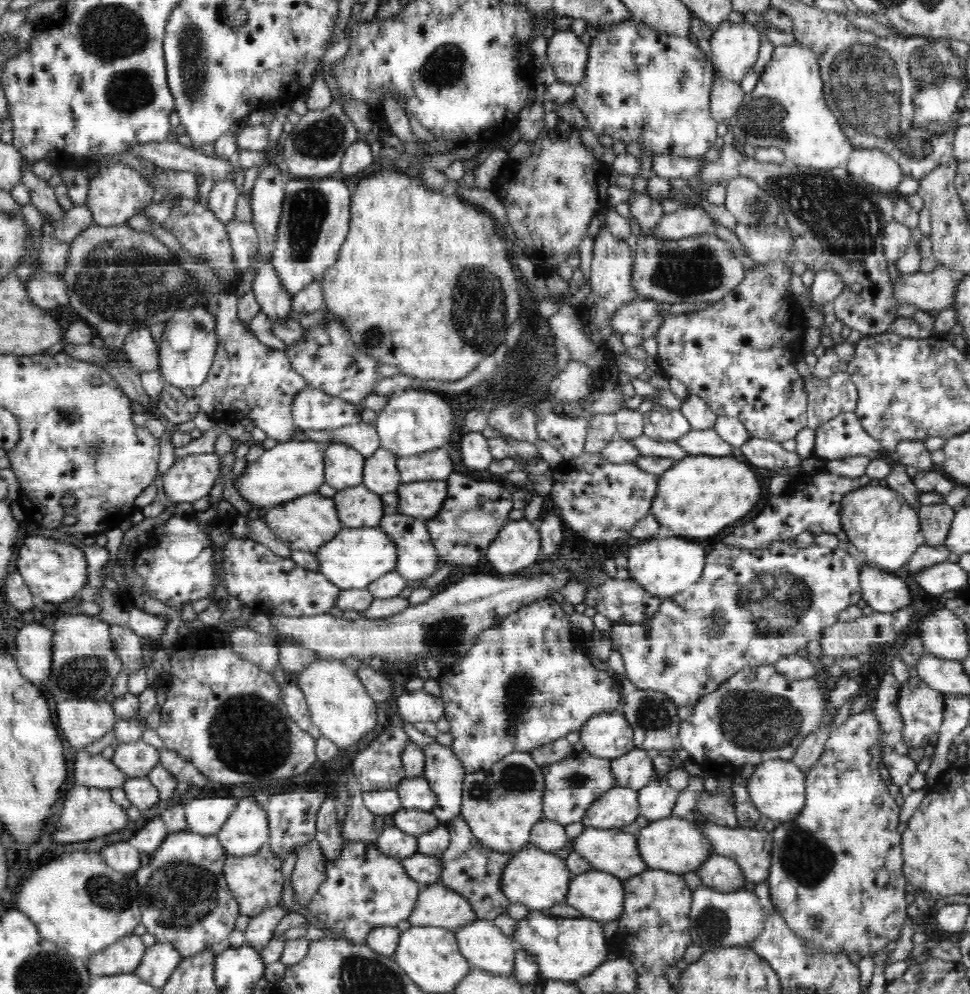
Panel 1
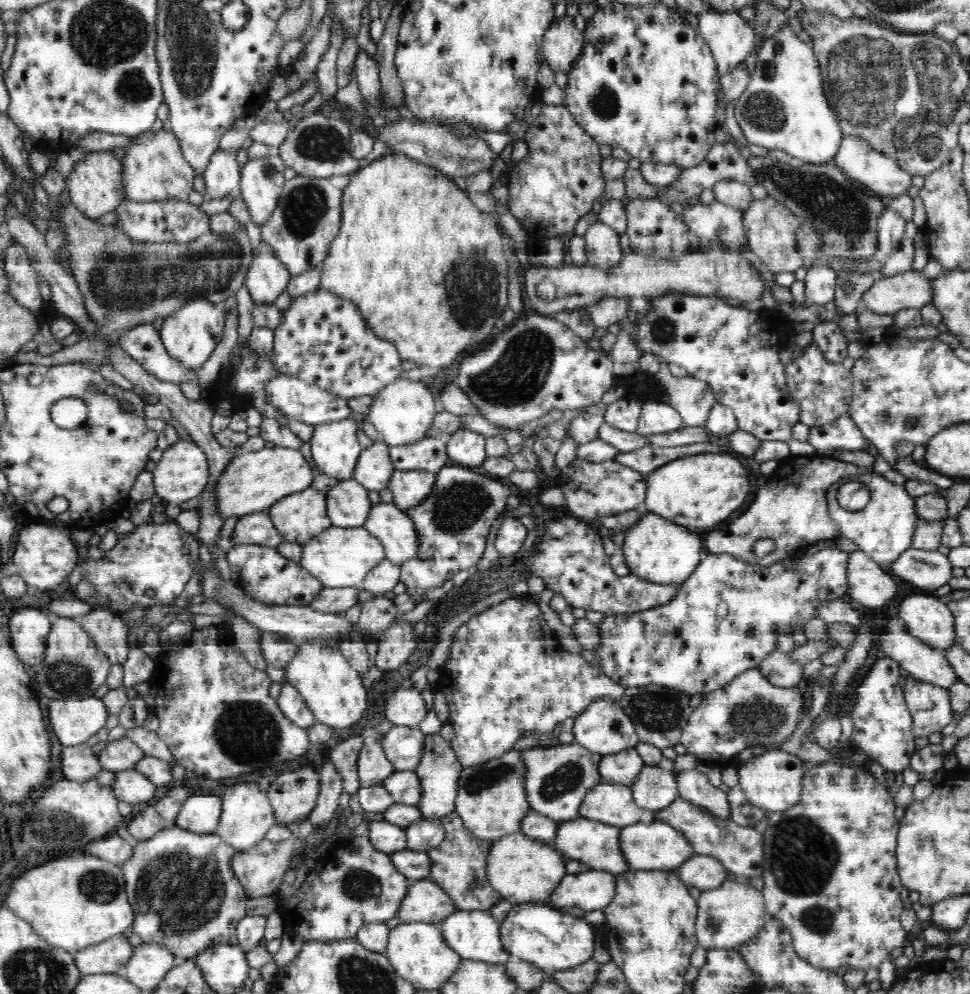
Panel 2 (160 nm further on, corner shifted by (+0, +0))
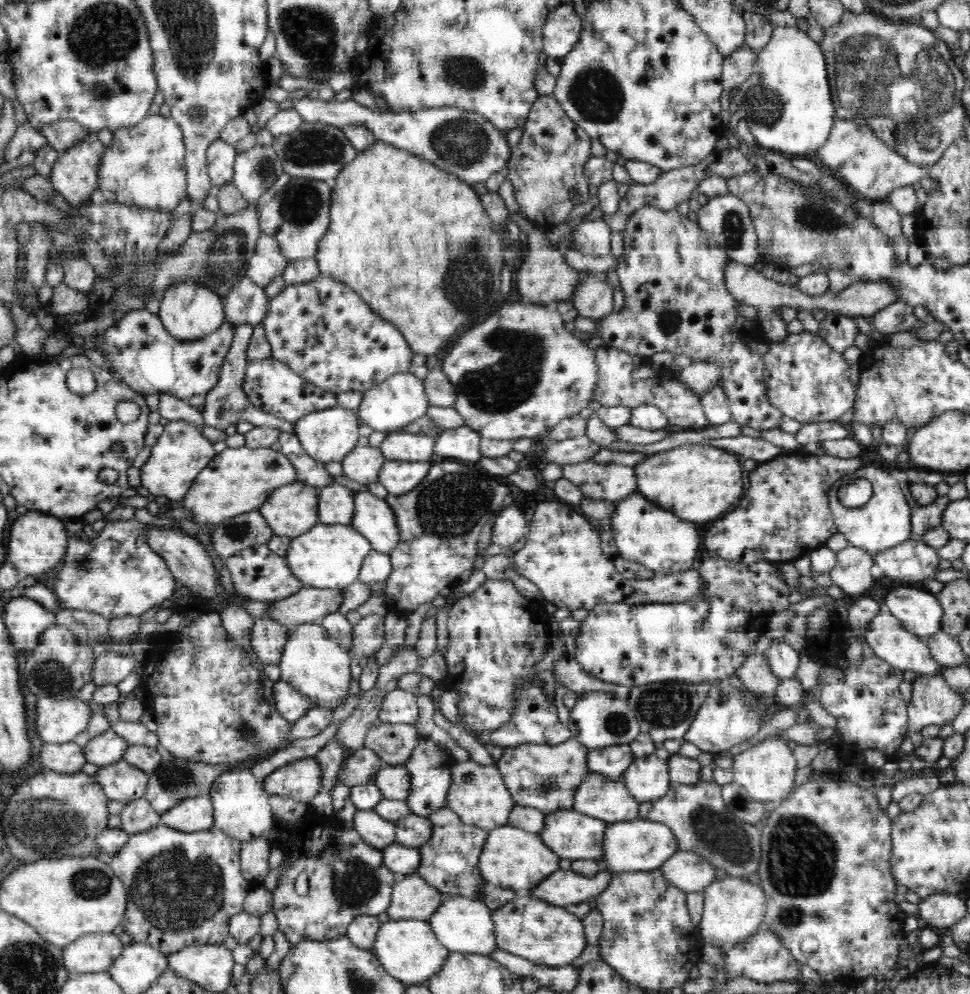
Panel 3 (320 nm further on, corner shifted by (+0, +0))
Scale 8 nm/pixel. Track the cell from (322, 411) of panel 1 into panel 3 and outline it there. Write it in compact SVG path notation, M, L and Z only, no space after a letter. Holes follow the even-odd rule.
M274 357L250 361L243 384L244 395L254 407L294 423L313 412L327 411L338 406L332 392L316 387Z

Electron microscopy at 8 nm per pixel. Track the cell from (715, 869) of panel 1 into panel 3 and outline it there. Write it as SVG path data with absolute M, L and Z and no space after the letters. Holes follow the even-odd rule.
M676 851L659 870L670 884L687 893L703 891L716 881L716 866L690 851Z

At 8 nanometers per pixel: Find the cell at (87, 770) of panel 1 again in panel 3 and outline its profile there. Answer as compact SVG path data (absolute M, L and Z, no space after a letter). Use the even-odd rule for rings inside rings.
M73 741L64 744L42 744L38 760L44 769L60 774L82 773L83 766L88 762L84 749Z

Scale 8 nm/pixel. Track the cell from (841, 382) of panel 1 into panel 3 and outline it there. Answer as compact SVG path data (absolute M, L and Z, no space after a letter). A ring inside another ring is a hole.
M802 331L800 334L790 334L780 342L767 341L762 359L766 364L766 381L772 405L787 417L804 424L838 421L846 410L855 406L856 389L850 381L851 364L844 359L843 353L834 351L820 336Z

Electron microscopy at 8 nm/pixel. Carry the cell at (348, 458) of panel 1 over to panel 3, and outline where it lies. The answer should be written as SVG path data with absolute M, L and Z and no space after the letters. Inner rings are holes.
M336 406L327 411L316 411L303 416L295 422L293 433L300 439L301 445L308 456L326 464L327 462L341 462L358 442L358 418L354 410Z

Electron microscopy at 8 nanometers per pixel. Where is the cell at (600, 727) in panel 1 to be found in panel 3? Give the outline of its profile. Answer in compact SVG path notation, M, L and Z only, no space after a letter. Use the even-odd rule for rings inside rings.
M589 692L582 695L569 712L567 727L571 737L589 750L630 744L641 734L636 716L629 709L627 701L606 693Z

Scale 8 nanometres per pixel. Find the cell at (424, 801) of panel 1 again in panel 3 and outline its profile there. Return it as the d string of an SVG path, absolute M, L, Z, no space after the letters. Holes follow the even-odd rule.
M388 766L383 768L372 781L388 800L408 800L411 791L412 777L403 766Z

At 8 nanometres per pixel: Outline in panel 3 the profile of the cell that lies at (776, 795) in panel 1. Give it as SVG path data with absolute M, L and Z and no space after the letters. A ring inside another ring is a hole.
M768 736L764 742L735 756L733 763L734 781L744 787L752 800L761 803L773 802L778 804L790 798L795 786L795 777L798 770L796 758L787 742L782 737Z

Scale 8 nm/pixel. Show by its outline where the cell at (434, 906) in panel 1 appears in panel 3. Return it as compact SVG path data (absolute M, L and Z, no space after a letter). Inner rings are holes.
M417 874L399 876L386 914L392 920L428 920L443 903L443 895Z

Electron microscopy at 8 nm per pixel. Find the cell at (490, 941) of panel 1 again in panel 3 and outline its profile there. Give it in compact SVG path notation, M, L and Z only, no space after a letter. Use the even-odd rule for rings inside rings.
M443 895L443 903L428 919L438 940L450 952L492 956L497 948L492 911L483 900Z

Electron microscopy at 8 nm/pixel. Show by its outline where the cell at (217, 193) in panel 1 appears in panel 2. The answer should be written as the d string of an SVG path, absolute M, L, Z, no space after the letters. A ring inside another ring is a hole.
M218 149L203 172L206 199L221 199L239 188L240 164L235 151Z

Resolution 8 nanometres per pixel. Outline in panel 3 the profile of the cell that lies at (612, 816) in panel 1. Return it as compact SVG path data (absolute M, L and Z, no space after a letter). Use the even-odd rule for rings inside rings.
M589 773L587 779L577 788L573 810L605 823L622 823L639 819L640 803L632 797L622 781L612 782L604 775Z

